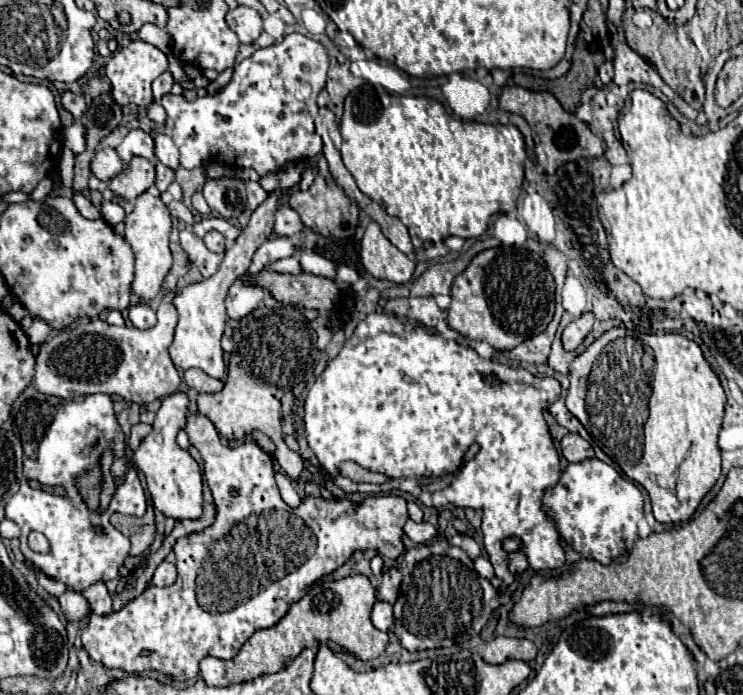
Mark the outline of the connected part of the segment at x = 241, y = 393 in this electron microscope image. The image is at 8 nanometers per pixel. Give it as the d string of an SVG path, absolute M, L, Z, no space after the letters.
M263 305L239 321L239 327L233 331L233 341L237 349L229 359L225 387L219 393L199 393L199 413L209 417L215 429L227 439L241 439L255 429L265 433L277 447L274 453L277 463L297 481L303 471L303 459L289 449L283 439L281 397L303 383L309 369L317 363L319 351L313 343L313 329L297 307L283 305L269 309Z

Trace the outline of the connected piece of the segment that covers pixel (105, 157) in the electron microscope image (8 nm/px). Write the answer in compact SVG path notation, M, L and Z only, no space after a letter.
M101 149L95 153L93 161L91 161L91 173L101 179L101 181L111 181L111 177L119 175L123 171L123 163L119 159L119 155L115 153L115 149Z

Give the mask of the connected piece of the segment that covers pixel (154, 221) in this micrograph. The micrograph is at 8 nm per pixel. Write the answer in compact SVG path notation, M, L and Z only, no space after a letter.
M143 193L135 199L133 211L125 217L125 241L135 253L135 279L133 293L145 301L151 301L159 291L165 275L171 269L171 251L169 251L169 233L171 233L171 213L169 207L151 193Z

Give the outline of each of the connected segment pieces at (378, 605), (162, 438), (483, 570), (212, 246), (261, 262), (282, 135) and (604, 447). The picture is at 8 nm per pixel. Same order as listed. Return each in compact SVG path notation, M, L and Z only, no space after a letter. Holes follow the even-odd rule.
M375 601L373 611L371 611L371 621L379 631L389 631L389 627L393 625L393 607L385 601Z
M185 393L169 395L153 423L153 431L141 441L139 449L133 453L133 457L115 457L111 475L115 481L115 487L123 485L123 477L127 475L127 469L141 471L145 475L147 491L151 493L155 509L165 513L167 517L175 519L197 519L203 509L203 489L201 489L201 469L197 461L177 445L177 431L185 427L185 417L189 411L189 399Z
M485 557L475 559L475 569L477 569L477 573L479 573L481 577L487 577L487 579L493 579L493 577L495 577L495 575L493 575L493 567L491 567L489 559L485 559Z
M209 231L203 241L205 241L209 251L213 251L213 253L225 253L225 239L223 239L223 235L219 231Z
M277 237L273 241L265 241L253 255L253 261L251 261L251 267L247 269L247 273L259 273L259 269L269 269L271 263L275 263L283 257L291 257L291 255L297 255L297 249L291 245L291 241L287 237Z
M301 33L287 35L281 43L257 49L251 57L243 59L233 67L233 77L225 89L215 95L197 97L193 103L185 97L165 95L161 105L167 117L173 121L173 143L179 149L179 163L185 169L203 167L209 161L231 165L231 167L253 167L261 177L277 173L287 163L299 163L321 153L323 141L315 133L313 121L317 117L317 95L327 83L329 57L319 41L313 41Z
M613 327L575 357L569 381L567 409L585 429L595 429L595 433L587 433L613 463L645 487L655 519L661 523L687 521L719 479L717 433L727 401L701 347L679 333L641 335ZM635 461L641 463L635 465Z

